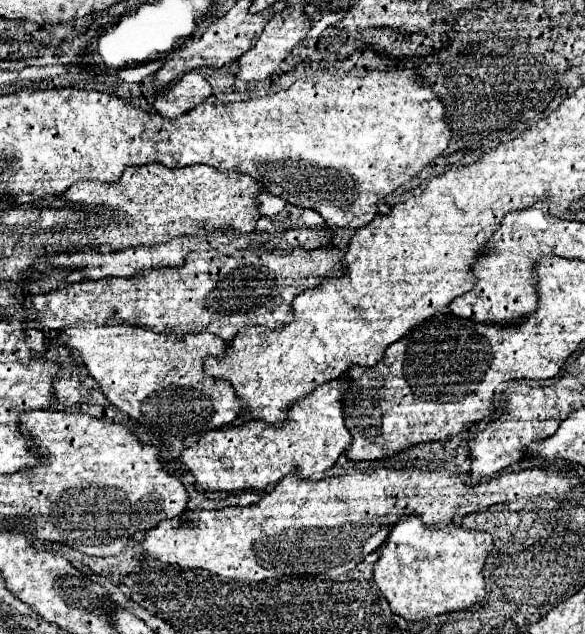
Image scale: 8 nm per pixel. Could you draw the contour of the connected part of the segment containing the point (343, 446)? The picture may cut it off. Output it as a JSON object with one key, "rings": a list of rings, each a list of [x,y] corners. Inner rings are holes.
{"rings":[[[346,377],[320,385],[304,401],[290,407],[282,427],[264,421],[236,421],[230,429],[208,431],[200,443],[184,449],[182,463],[196,477],[196,483],[208,491],[264,491],[288,473],[296,473],[302,479],[324,473],[352,445],[342,411],[346,389]]]}

